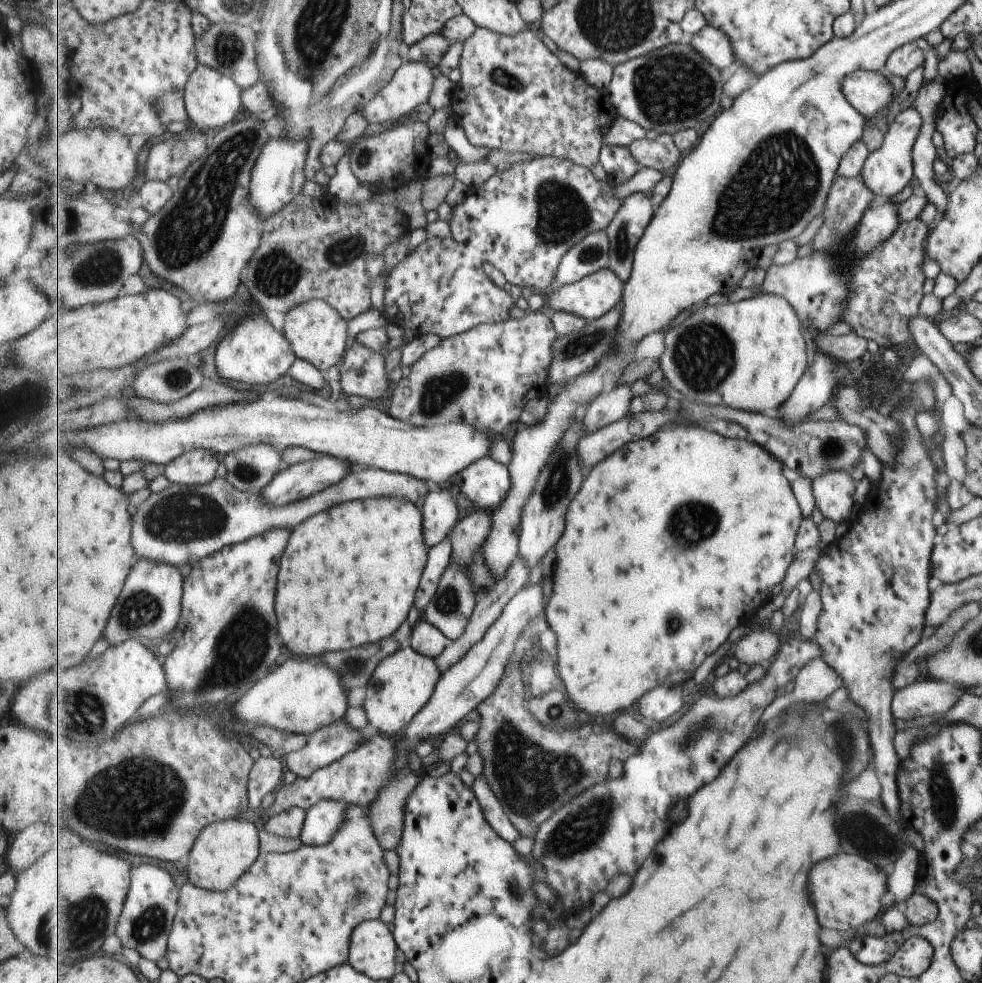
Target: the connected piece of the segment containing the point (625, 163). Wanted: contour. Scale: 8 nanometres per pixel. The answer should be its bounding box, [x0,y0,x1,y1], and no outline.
[600,144,642,185]

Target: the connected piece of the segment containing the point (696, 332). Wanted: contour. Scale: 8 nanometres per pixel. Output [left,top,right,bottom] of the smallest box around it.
[659,292,809,413]

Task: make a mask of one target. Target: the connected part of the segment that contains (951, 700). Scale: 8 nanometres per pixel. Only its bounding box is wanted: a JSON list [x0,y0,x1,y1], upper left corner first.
[891,680,962,720]

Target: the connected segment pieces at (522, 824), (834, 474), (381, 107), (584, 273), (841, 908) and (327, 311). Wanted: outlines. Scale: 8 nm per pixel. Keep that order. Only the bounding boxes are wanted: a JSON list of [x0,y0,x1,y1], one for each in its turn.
[[476,646,640,838],[812,470,855,525],[361,61,437,126],[554,232,610,287],[811,854,887,932],[283,299,347,372]]

